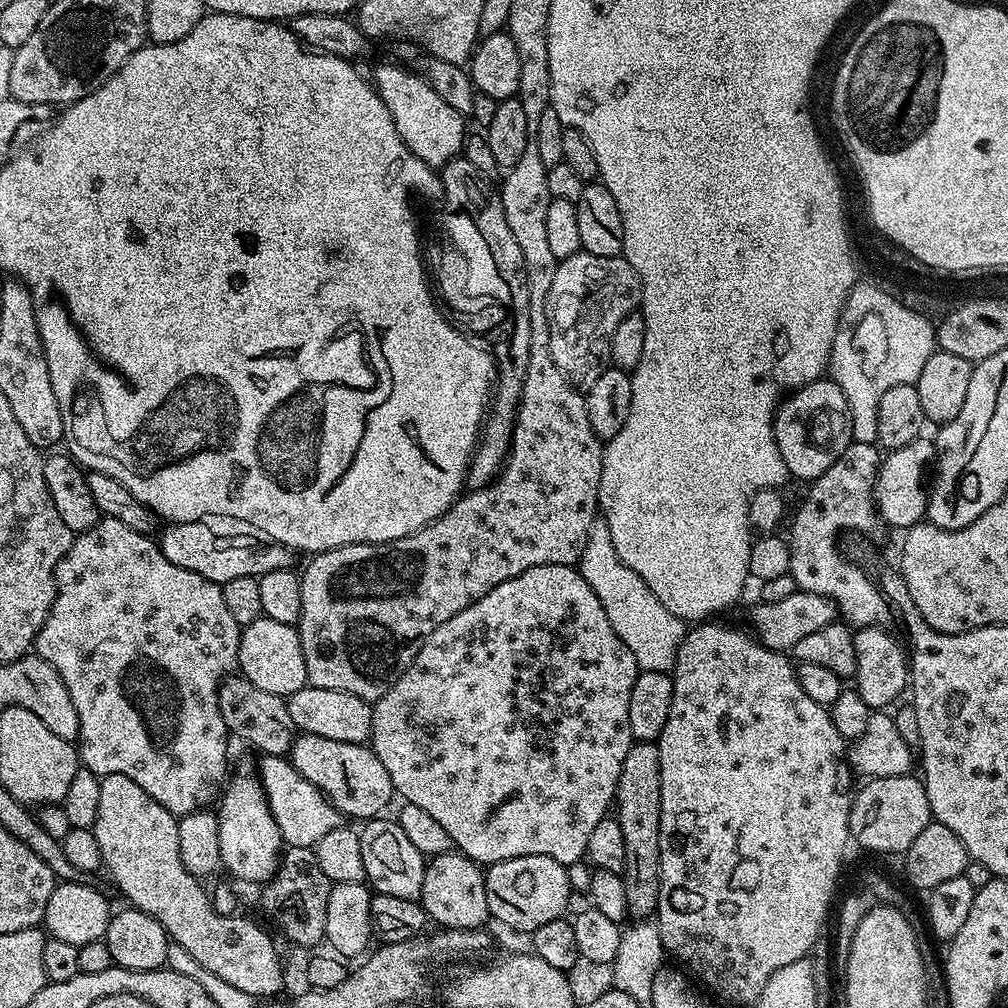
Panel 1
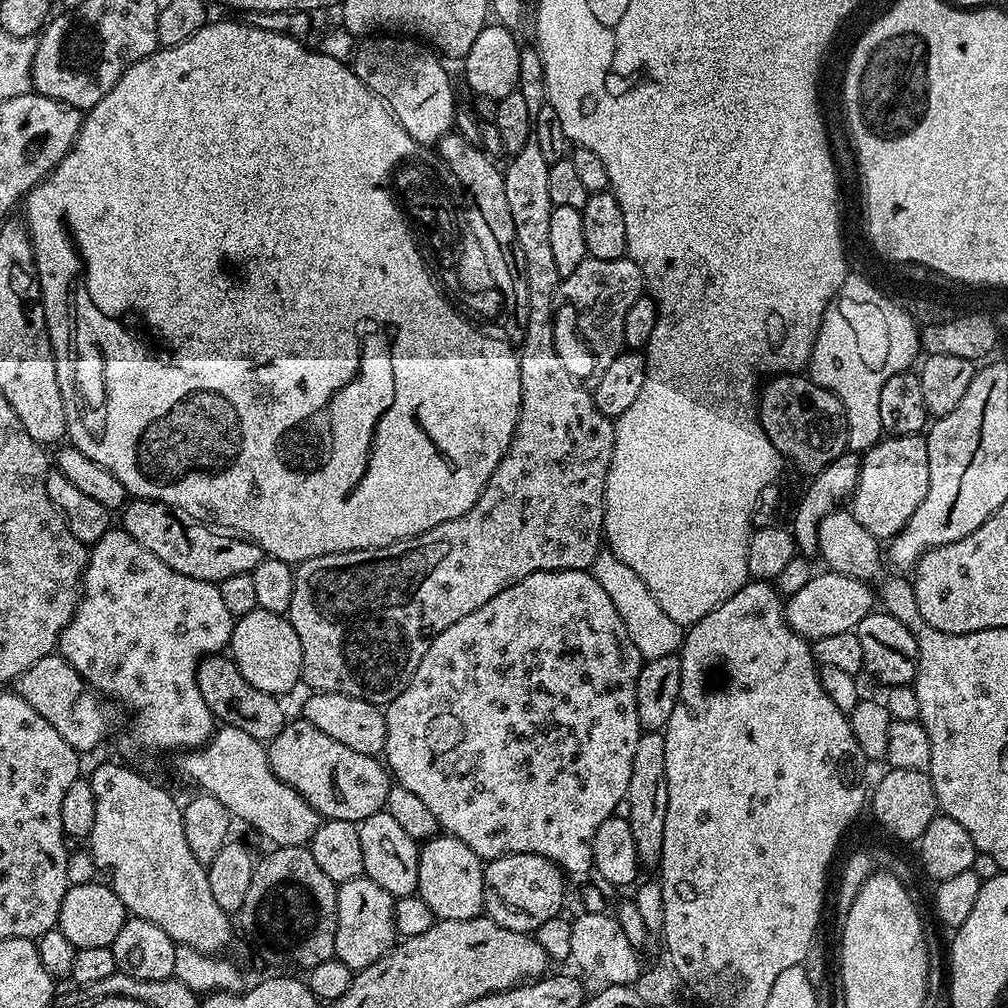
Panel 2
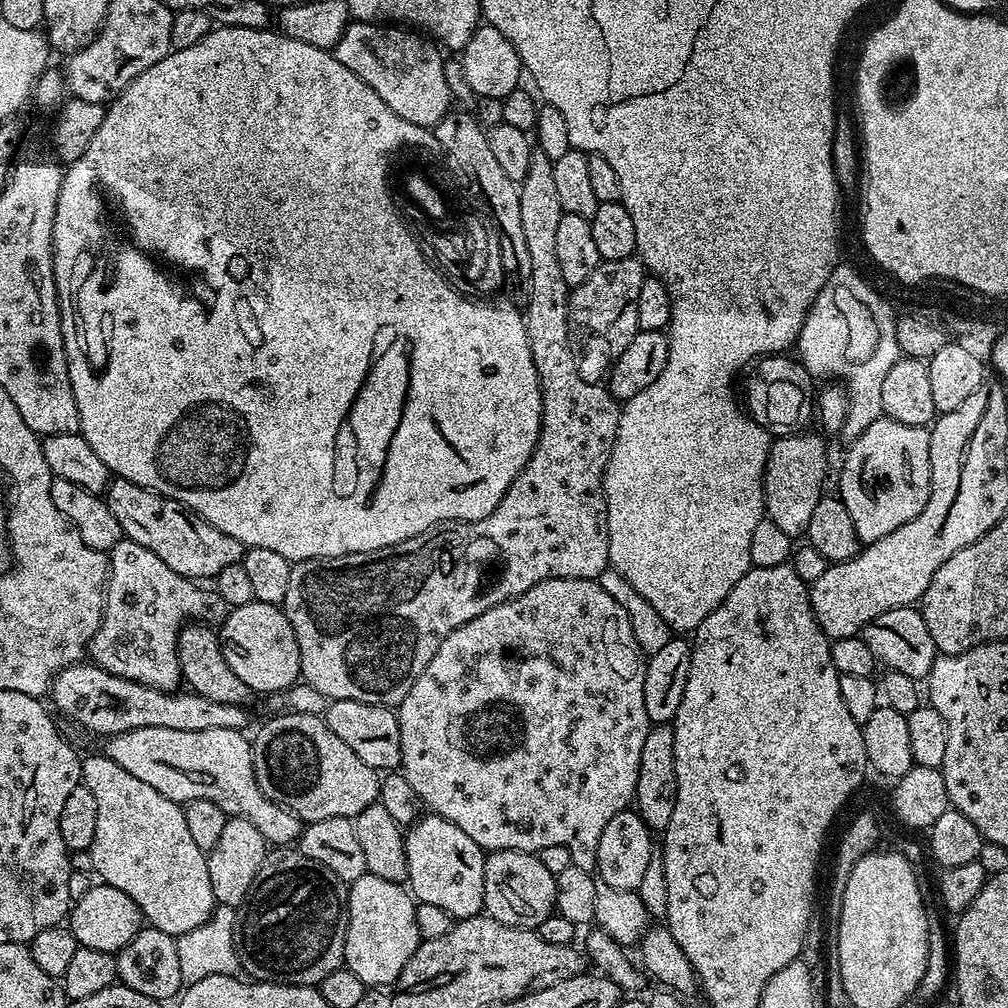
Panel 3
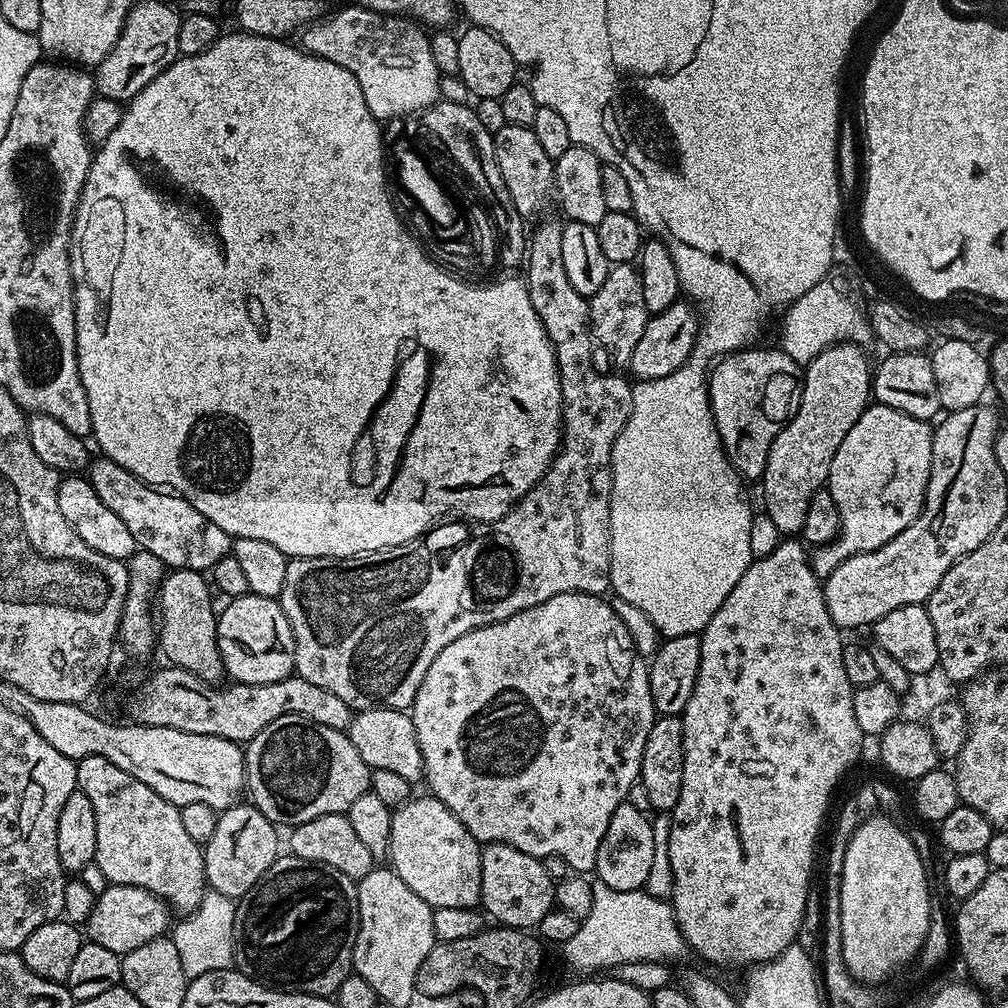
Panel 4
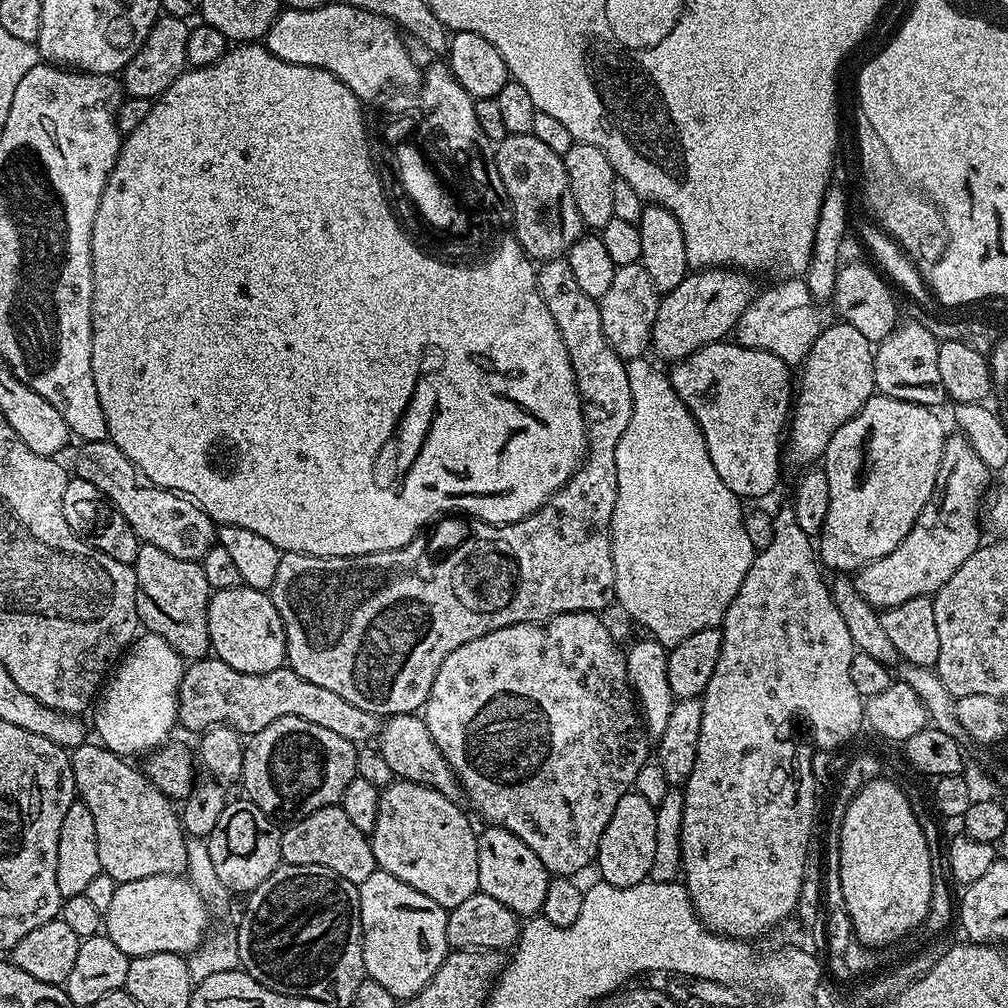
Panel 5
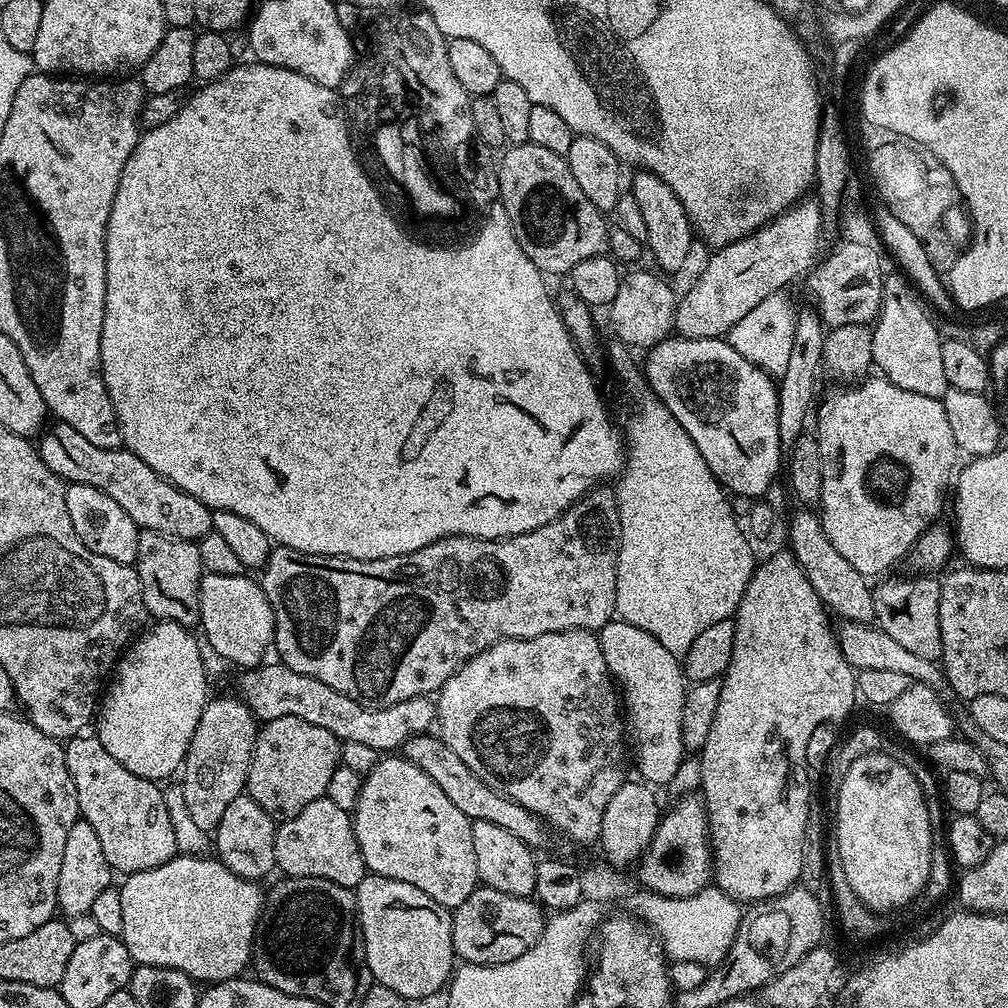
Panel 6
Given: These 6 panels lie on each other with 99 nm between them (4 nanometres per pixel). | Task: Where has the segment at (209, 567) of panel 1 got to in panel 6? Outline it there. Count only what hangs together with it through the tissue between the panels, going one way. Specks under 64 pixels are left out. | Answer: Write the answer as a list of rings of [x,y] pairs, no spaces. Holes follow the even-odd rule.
[[[59,422],[53,425],[39,437],[38,451],[42,462],[46,462],[46,466],[50,466],[50,470],[54,470],[61,480],[68,484],[93,484],[98,490],[110,494],[110,498],[114,498],[114,502],[118,502],[118,506],[134,518],[136,527],[141,530],[197,542],[212,531],[213,509],[157,476],[150,466],[146,466],[146,462],[142,462],[142,458],[138,458],[138,454],[129,452],[123,446],[94,446],[94,442],[82,438],[74,426]]]

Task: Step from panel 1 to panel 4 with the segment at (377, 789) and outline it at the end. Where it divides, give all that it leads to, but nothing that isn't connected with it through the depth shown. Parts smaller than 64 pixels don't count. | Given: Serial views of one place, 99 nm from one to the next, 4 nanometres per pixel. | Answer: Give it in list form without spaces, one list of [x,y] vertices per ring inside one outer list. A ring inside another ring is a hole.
[[[274,718],[274,722],[270,722],[266,730],[258,730],[258,734],[254,734],[254,738],[247,741],[244,748],[247,795],[252,795],[251,803],[275,826],[295,826],[314,818],[322,818],[326,814],[347,814],[350,806],[354,806],[354,801],[369,791],[371,782],[372,772],[368,764],[362,762],[362,754],[354,750],[354,742],[350,742],[347,731],[310,722],[310,718]]]

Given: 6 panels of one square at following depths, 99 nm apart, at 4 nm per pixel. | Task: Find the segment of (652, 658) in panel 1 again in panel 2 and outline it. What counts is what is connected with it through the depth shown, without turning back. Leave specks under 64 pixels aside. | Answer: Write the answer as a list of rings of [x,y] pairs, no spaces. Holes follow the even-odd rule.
[[[602,550],[594,558],[590,571],[592,577],[598,582],[598,586],[602,586],[602,590],[606,590],[610,602],[614,602],[614,610],[618,610],[620,623],[626,630],[626,634],[630,634],[630,642],[634,642],[641,661],[666,658],[679,653],[680,645],[684,642],[685,629],[678,622],[674,622],[674,618],[670,618],[666,614],[666,610],[662,610],[662,606],[658,606],[658,601],[650,594],[650,590],[646,590],[646,582],[642,582],[642,578],[638,574],[634,574],[634,570],[630,570],[630,566],[622,563],[610,550]]]

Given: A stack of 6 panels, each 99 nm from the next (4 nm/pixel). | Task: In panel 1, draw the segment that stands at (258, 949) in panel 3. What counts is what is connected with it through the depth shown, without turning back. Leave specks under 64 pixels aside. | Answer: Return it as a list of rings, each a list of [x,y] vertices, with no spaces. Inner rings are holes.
[[[311,848],[283,849],[280,866],[271,880],[259,889],[260,908],[272,916],[276,928],[292,944],[316,944],[324,940],[326,930],[326,902],[330,898],[332,884],[322,874]]]

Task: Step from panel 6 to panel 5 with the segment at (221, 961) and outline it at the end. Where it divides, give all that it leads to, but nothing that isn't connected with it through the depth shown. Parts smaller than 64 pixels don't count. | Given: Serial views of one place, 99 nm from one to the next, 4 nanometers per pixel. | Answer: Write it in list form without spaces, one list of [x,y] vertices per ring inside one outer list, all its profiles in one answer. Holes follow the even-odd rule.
[[[183,875],[151,876],[116,885],[110,910],[102,913],[102,932],[130,958],[142,954],[187,957],[204,943],[209,931],[208,916],[210,909],[191,879]]]

